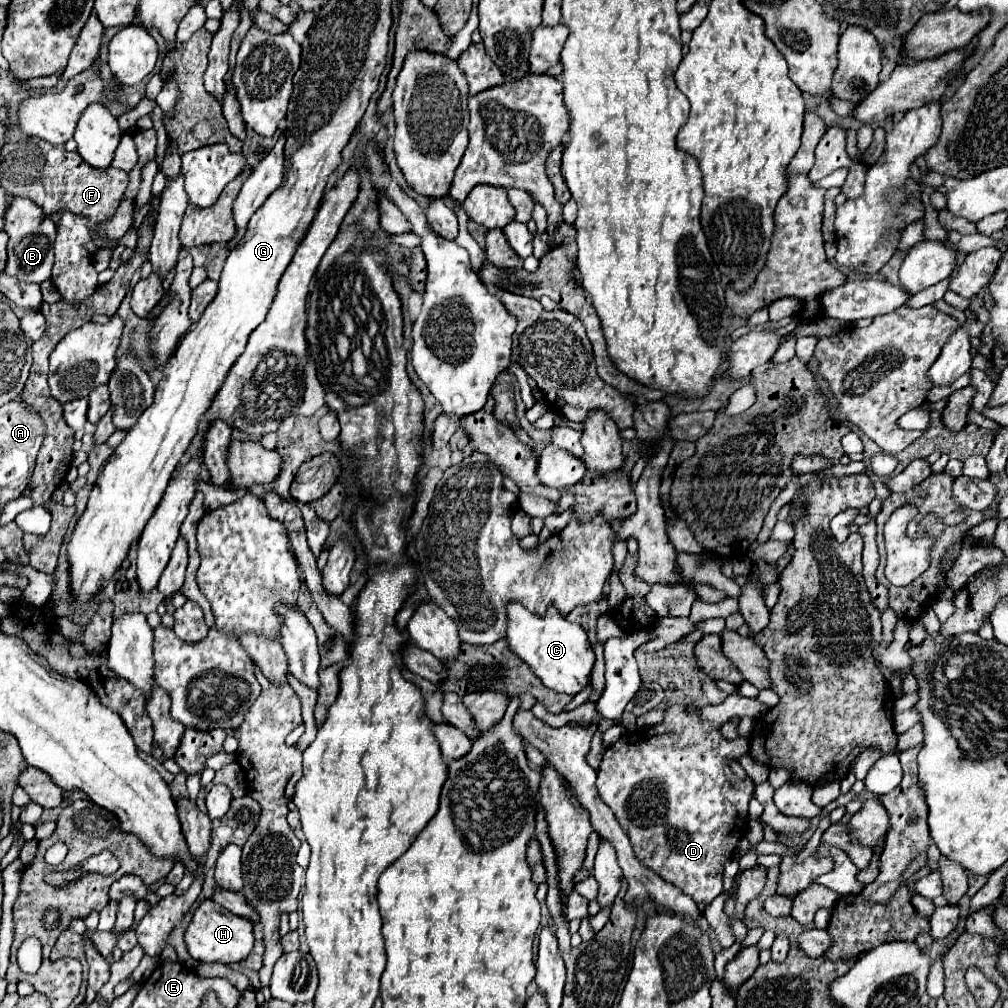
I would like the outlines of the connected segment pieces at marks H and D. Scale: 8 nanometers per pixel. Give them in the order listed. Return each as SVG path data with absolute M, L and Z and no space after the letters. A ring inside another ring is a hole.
M203 900L185 930L185 944L189 954L199 962L235 964L245 960L253 950L253 924L241 916L219 908L219 904L213 900Z
M733 694L723 704L707 706L697 712L687 712L685 704L669 706L667 716L671 716L671 722L663 718L649 730L621 734L621 738L605 750L597 774L599 796L615 812L621 828L633 844L639 862L651 868L663 880L675 884L697 904L709 904L721 894L723 864L733 858L739 840L745 836L745 822L749 816L747 806L753 798L753 780L749 776L739 778L727 764L729 758L741 758L741 754L749 750L749 744L745 738L725 740L719 732L719 726L733 717L760 718L767 712L767 706L759 700L739 696L741 694Z

